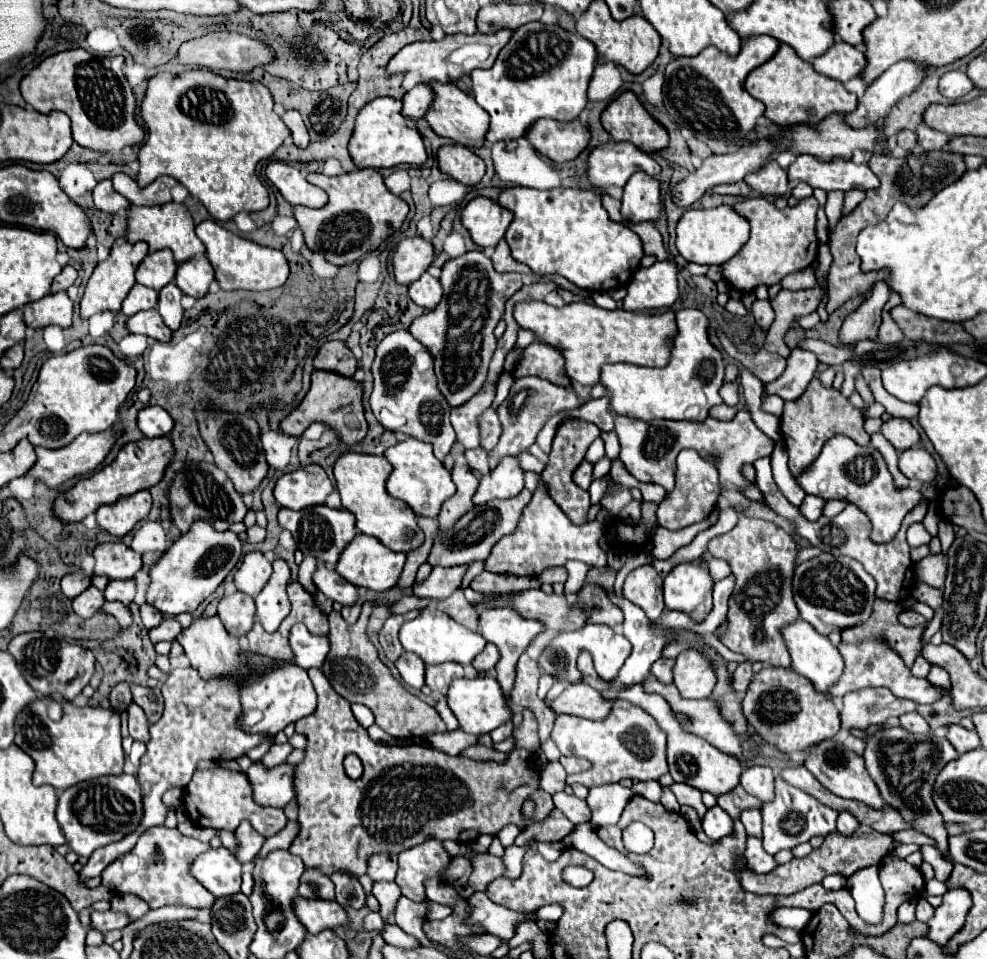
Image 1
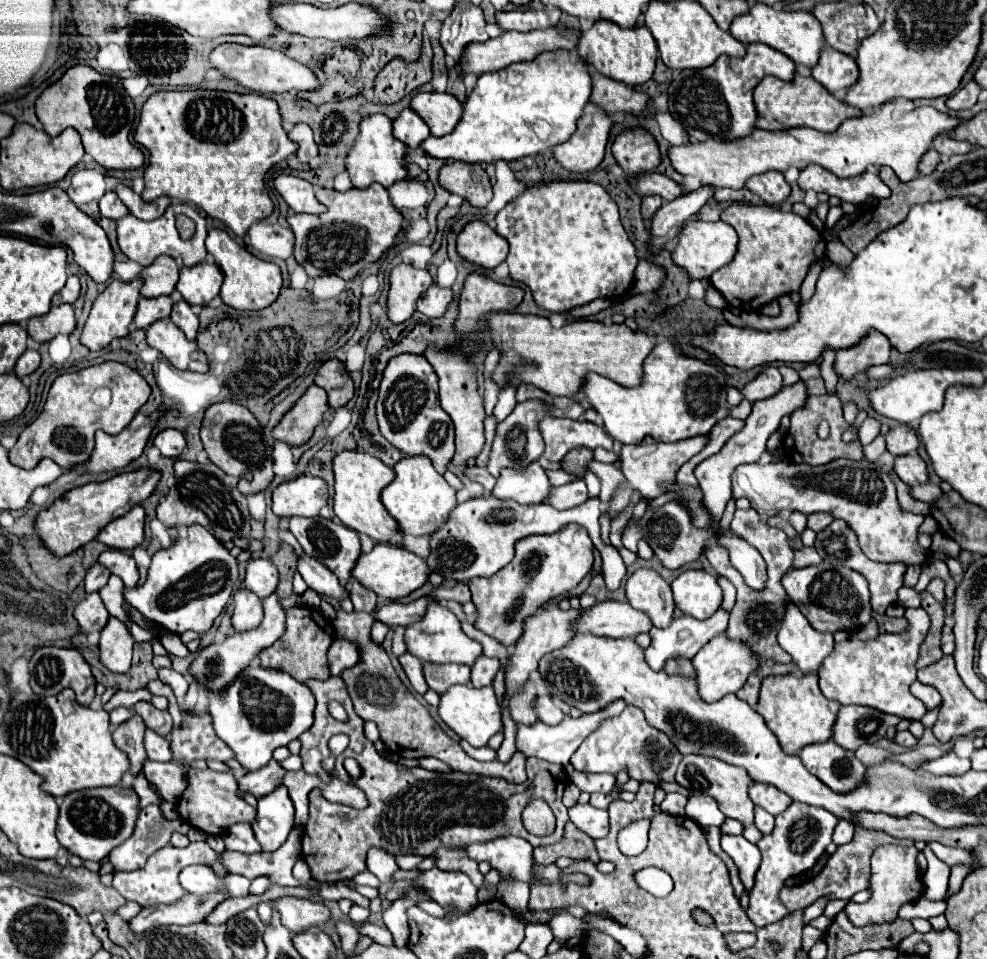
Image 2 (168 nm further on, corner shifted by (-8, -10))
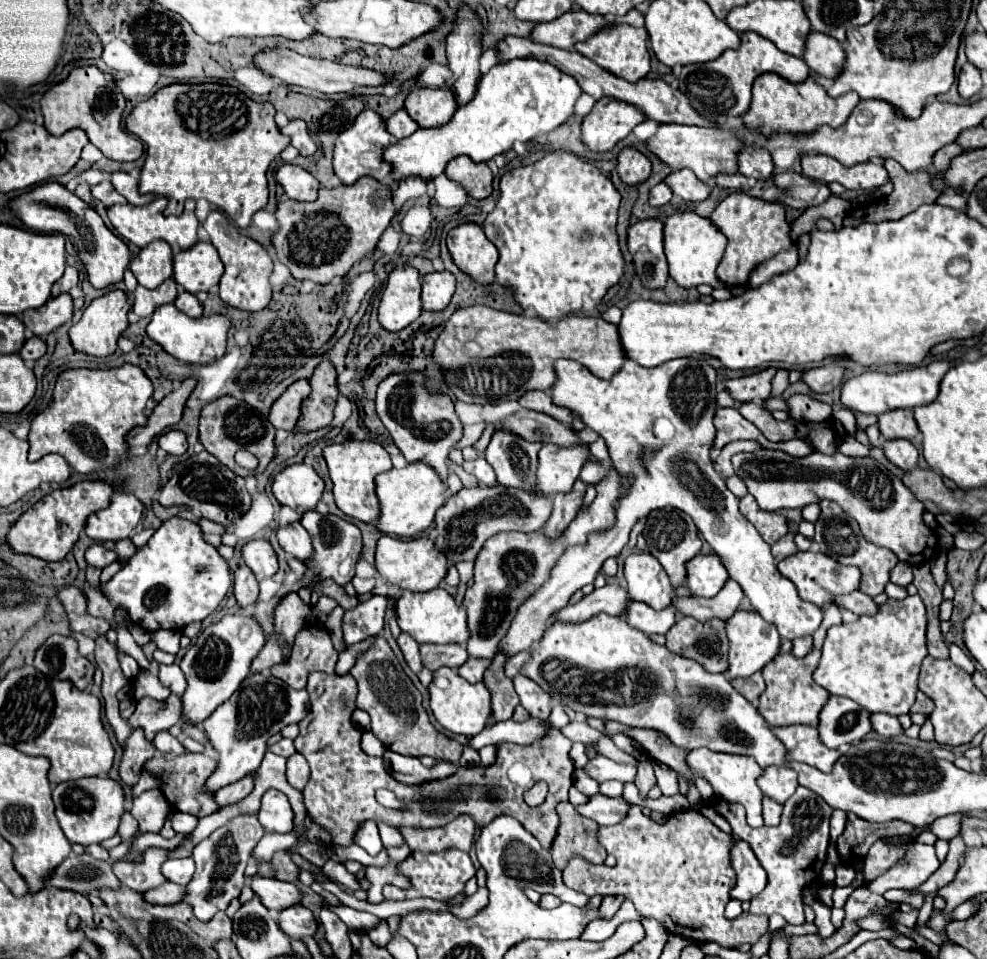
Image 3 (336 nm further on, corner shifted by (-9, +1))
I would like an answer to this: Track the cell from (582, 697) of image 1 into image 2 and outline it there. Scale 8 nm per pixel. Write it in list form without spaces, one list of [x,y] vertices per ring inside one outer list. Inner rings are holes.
[[[537,696],[535,706],[533,706],[537,720],[545,722],[545,724],[559,724],[563,720],[563,712],[549,700],[549,696]]]

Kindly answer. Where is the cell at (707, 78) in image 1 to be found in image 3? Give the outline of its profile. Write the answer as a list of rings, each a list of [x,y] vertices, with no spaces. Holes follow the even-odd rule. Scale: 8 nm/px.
[[[742,33],[742,45],[740,49],[728,49],[718,59],[710,63],[698,63],[698,65],[684,65],[680,73],[680,91],[686,93],[690,105],[696,113],[706,117],[708,121],[716,125],[726,125],[732,117],[742,117],[748,111],[750,105],[750,89],[758,75],[772,71],[778,75],[784,75],[784,79],[798,83],[804,81],[804,77],[810,73],[810,67],[804,59],[792,57],[784,51],[780,51],[772,41],[760,37],[758,33]]]

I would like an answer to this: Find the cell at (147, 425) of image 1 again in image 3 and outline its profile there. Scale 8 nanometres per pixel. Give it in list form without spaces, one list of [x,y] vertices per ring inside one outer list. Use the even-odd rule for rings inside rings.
[[[176,429],[162,433],[162,435],[158,437],[158,445],[160,445],[160,449],[164,449],[164,451],[170,453],[170,455],[182,455],[182,453],[186,453],[186,449],[188,449],[186,435],[184,435],[182,431],[176,431]]]

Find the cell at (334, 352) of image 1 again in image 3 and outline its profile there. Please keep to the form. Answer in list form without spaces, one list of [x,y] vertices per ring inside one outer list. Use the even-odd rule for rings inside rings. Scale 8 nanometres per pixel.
[[[324,359],[310,377],[312,393],[302,403],[302,421],[298,421],[300,431],[314,431],[332,423],[334,405],[340,395],[336,369],[332,361]]]

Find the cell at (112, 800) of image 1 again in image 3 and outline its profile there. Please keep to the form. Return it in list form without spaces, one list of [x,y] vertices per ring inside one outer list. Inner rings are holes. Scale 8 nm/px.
[[[86,777],[76,781],[60,783],[52,793],[56,805],[56,819],[70,843],[80,843],[84,847],[100,843],[116,835],[122,813],[126,811],[126,793],[122,783],[110,777]]]

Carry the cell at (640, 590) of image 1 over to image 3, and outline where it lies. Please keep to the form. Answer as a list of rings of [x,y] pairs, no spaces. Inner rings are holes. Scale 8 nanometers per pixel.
[[[650,553],[630,555],[624,563],[624,575],[632,599],[646,601],[656,611],[670,607],[674,587],[662,565]]]

